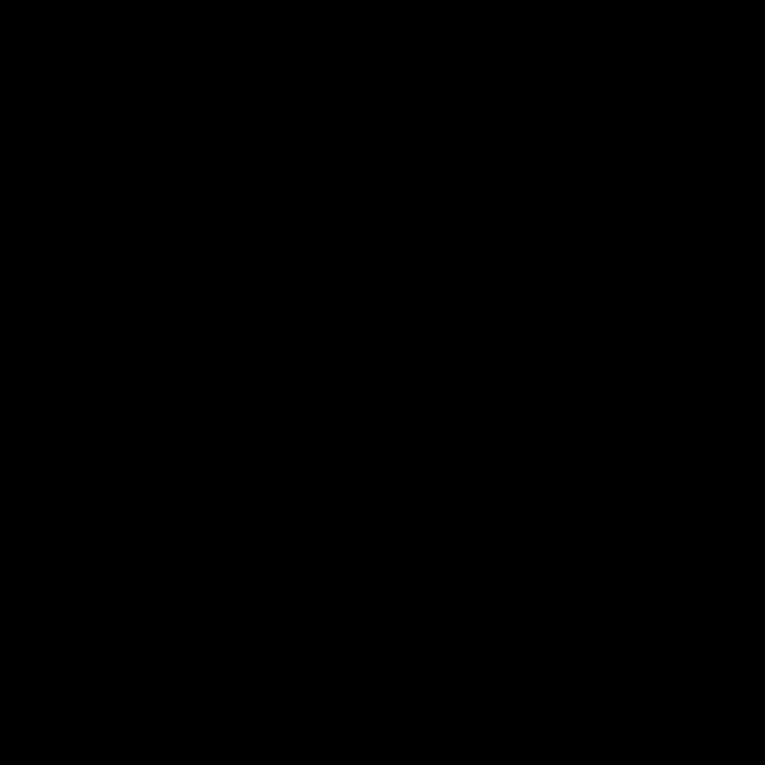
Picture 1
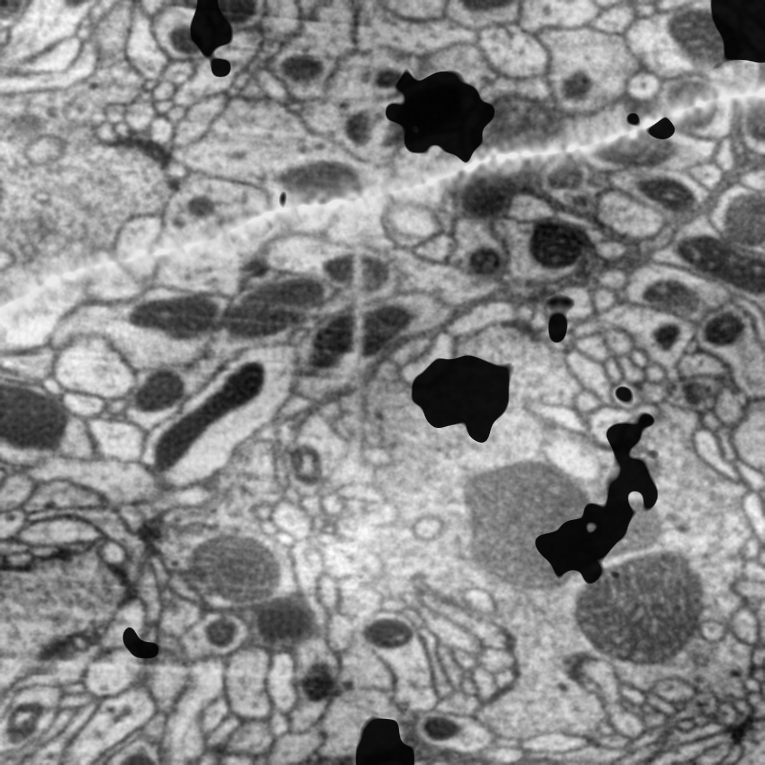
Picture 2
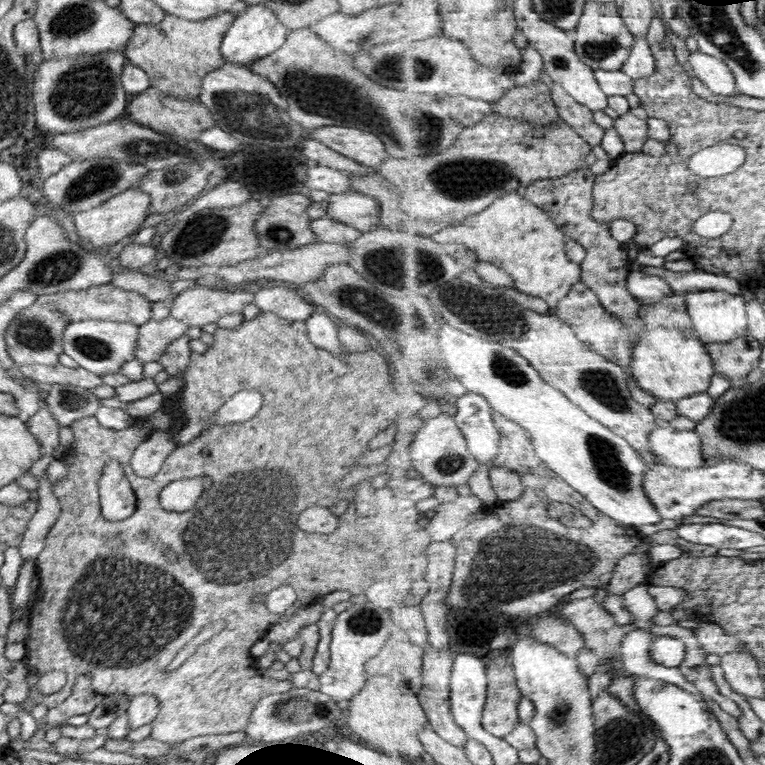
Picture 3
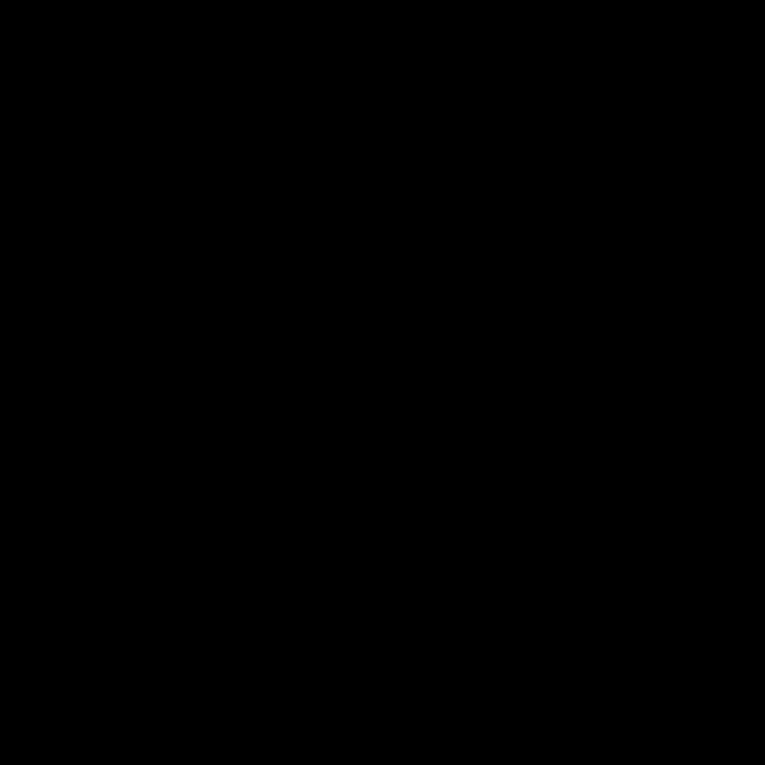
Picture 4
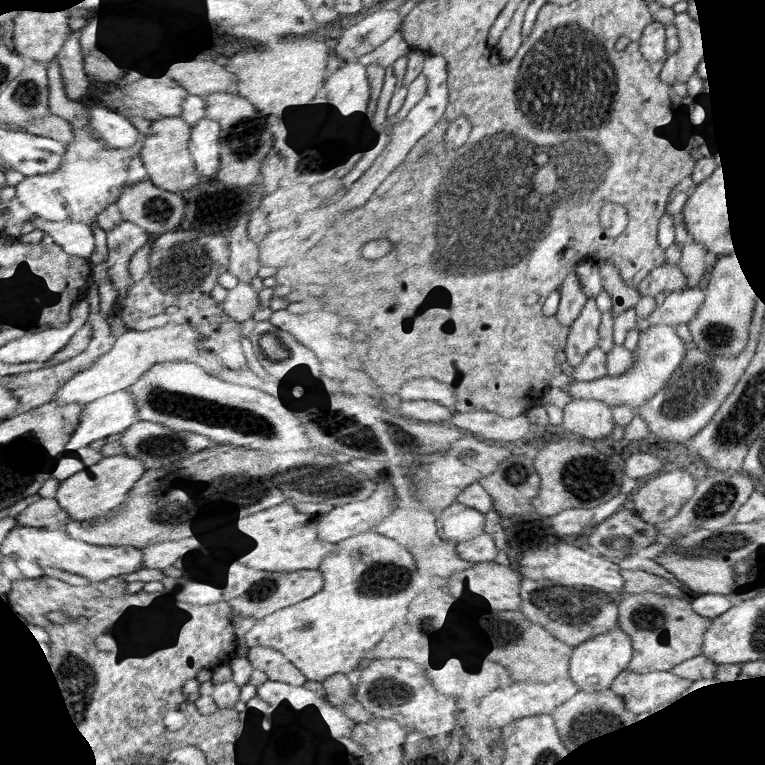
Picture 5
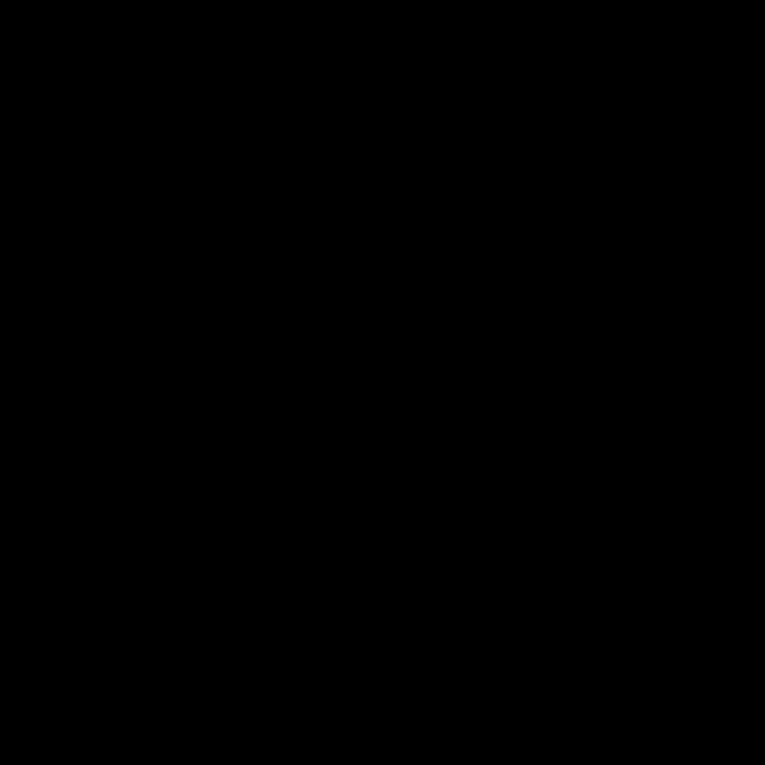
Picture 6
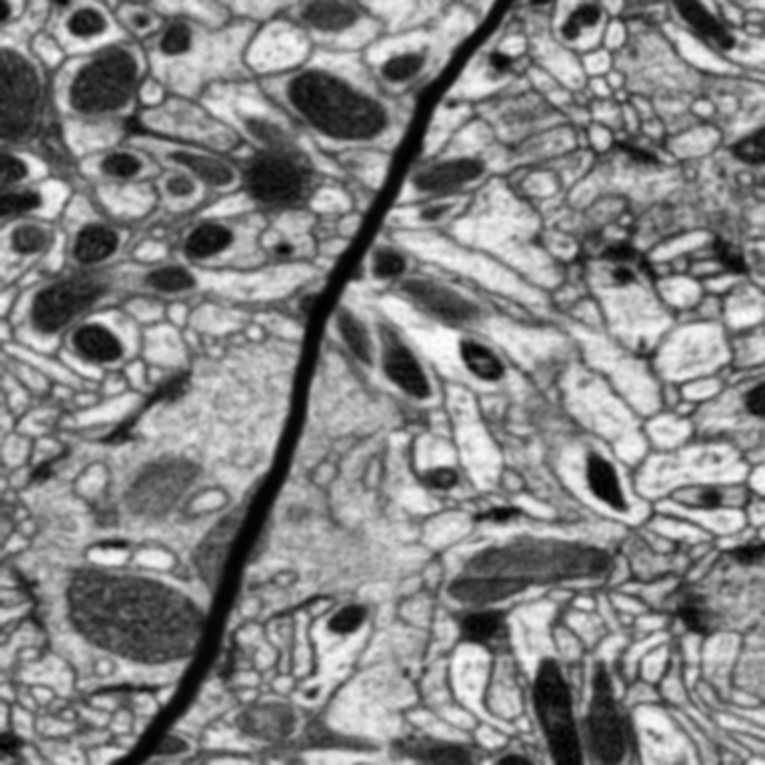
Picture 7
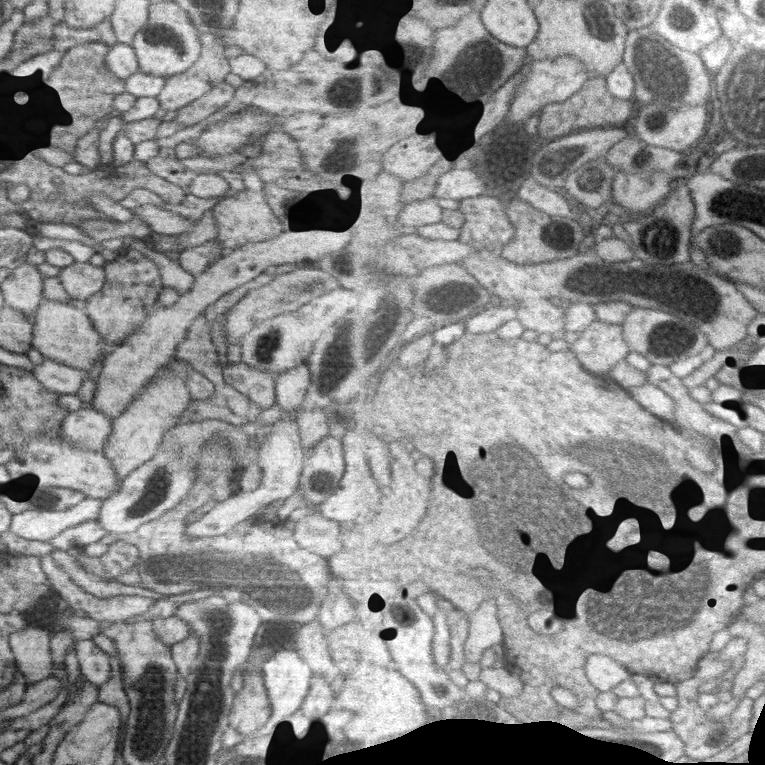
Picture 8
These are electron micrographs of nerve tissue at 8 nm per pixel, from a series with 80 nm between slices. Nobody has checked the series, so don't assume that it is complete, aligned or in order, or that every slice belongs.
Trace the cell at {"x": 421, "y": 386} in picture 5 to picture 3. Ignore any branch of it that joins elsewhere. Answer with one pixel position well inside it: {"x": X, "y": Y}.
{"x": 324, "y": 332}

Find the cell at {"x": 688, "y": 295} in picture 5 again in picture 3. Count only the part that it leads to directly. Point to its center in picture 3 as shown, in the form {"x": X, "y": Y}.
{"x": 43, "y": 374}

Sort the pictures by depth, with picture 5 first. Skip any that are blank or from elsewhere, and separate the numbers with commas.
5, 2, 3, 7, 8

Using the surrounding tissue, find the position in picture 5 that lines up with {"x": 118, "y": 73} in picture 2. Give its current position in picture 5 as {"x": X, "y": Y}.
{"x": 221, "y": 738}

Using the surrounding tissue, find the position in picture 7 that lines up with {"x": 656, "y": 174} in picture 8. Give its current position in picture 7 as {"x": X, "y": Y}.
{"x": 106, "y": 175}

